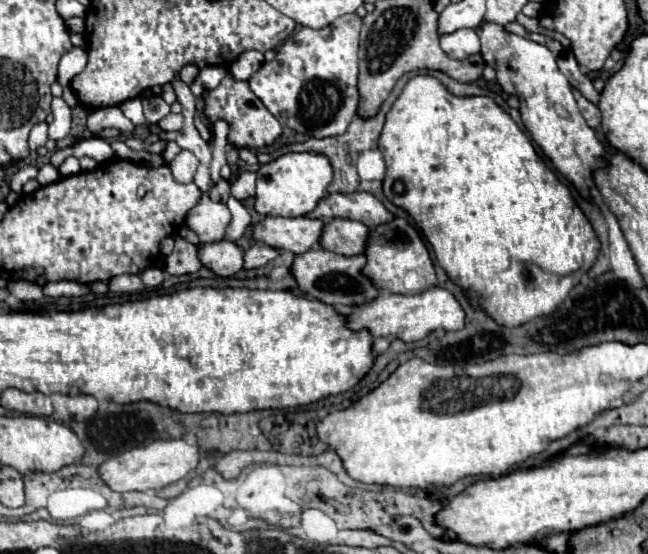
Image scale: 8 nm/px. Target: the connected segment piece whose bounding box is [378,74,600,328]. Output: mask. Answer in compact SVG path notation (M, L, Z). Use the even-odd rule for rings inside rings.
M416 74L414 78L408 80L402 94L398 96L398 100L392 104L390 112L386 114L386 122L384 122L380 140L378 140L378 150L382 152L384 162L386 162L386 178L384 178L386 198L392 204L404 208L412 216L423 237L432 246L438 264L446 270L450 280L454 284L458 284L460 288L466 288L472 304L484 306L488 316L494 318L498 324L512 328L512 326L520 326L536 316L552 314L562 304L562 300L568 296L572 286L576 286L580 282L580 276L594 264L598 250L600 250L600 242L598 242L596 232L590 226L588 218L574 202L570 188L558 180L558 176L536 154L530 138L518 128L518 124L512 120L512 116L508 112L504 112L492 98L488 98L488 96L454 96L448 92L448 88L438 78L434 78L430 74Z

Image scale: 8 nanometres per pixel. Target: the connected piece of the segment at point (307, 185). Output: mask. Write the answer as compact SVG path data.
M288 152L280 158L262 164L256 178L256 202L254 210L262 216L306 216L326 196L326 188L332 184L334 168L324 154L316 152Z

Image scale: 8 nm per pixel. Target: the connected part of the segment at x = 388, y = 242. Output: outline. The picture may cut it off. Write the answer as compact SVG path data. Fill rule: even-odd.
M396 218L390 224L370 230L368 248L364 254L368 258L364 274L374 280L382 294L416 294L436 286L436 272L428 248L424 246L416 228L412 228L408 222L400 224Z

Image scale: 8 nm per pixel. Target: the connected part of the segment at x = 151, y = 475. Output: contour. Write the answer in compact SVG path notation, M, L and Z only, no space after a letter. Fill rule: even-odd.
M154 440L144 446L136 446L124 454L110 456L106 462L100 464L98 472L102 480L114 492L132 492L132 490L162 490L168 484L174 484L186 474L190 474L200 460L200 448L190 446L184 440Z

